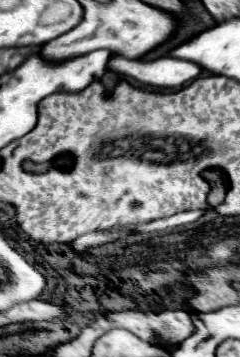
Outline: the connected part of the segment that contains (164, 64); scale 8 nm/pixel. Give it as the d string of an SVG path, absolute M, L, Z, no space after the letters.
M113 56L109 62L109 70L129 74L145 86L153 88L179 88L197 76L201 76L201 66L195 62L177 60L177 58L157 58L153 62L147 60L127 60L123 56Z

